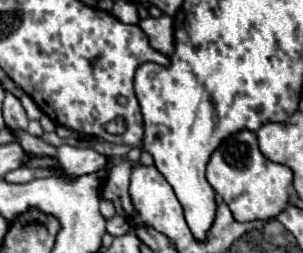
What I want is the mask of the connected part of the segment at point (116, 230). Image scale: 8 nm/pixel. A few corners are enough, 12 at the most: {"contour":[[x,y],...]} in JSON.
{"contour":[[115,214],[107,220],[107,232],[121,236],[129,230],[123,216]]}

